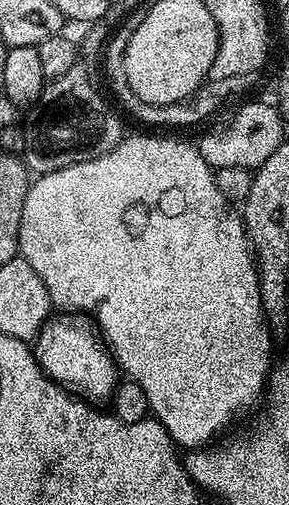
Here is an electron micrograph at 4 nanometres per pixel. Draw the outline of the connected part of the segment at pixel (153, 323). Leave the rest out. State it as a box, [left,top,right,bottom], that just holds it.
[18,132,272,451]

